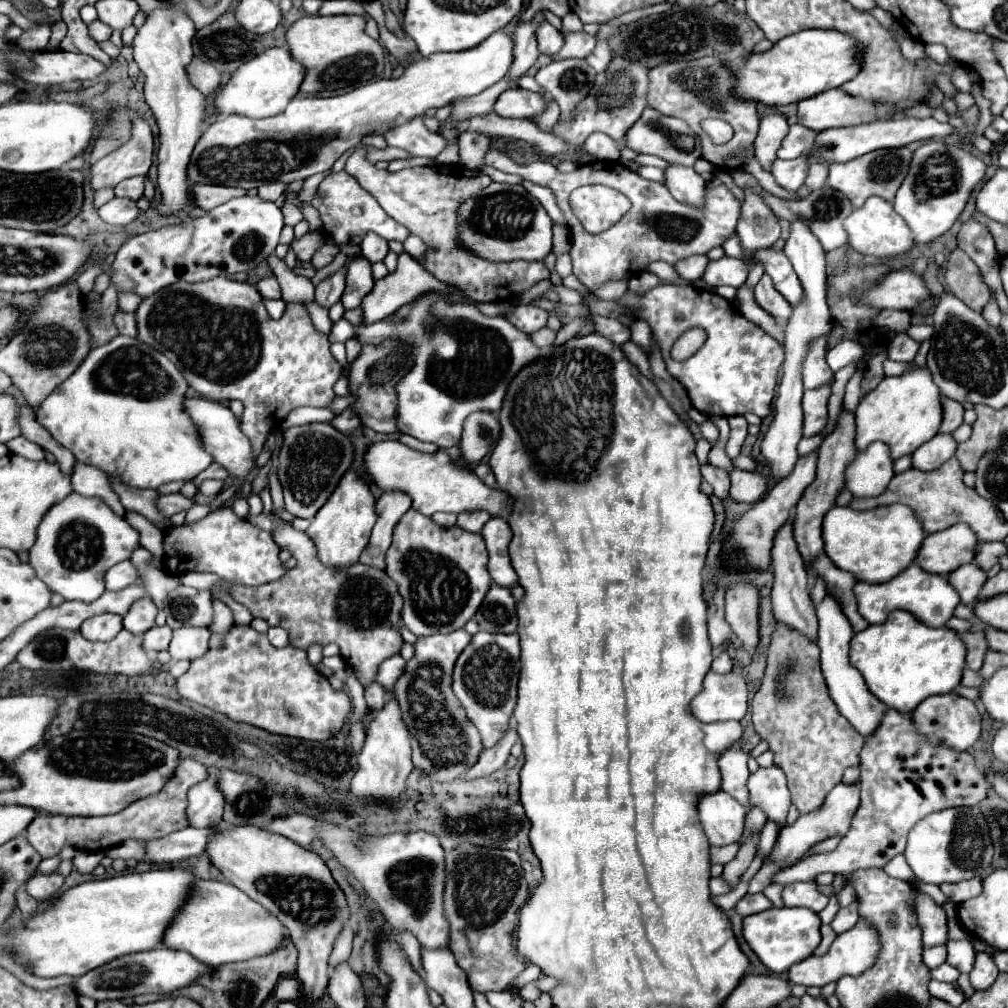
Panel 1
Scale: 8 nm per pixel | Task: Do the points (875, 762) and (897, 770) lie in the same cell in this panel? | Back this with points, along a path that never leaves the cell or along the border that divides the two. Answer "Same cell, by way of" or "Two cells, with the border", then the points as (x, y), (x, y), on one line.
Same cell, by way of (881, 774)

